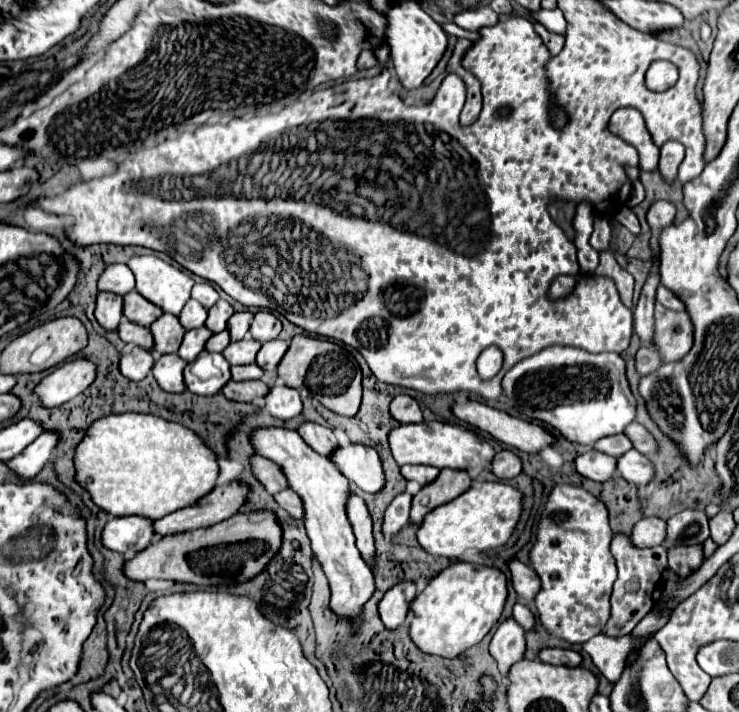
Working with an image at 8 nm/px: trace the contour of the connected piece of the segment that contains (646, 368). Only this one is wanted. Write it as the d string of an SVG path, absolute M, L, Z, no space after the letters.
M641 347L637 351L637 357L635 357L635 365L637 365L637 371L641 375L649 375L653 373L657 367L661 367L661 357L655 353L655 349L649 349L649 347Z

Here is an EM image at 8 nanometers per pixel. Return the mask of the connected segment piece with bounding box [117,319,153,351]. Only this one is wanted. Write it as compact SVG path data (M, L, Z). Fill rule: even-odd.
M123 319L117 327L117 333L125 343L135 343L135 345L141 345L141 347L153 351L153 339L151 339L151 333L147 327Z

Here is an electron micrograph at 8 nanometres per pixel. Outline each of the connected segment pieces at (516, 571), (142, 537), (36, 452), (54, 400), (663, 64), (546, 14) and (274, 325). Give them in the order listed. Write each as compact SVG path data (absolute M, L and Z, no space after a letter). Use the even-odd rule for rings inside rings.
M519 559L509 561L509 569L511 569L511 581L519 595L519 601L531 605L533 597L541 591L541 581L537 573L533 573L533 569L523 565Z
M139 515L115 517L103 529L103 545L123 553L127 559L147 549L153 537L153 519Z
M55 429L45 431L41 437L37 437L29 445L29 449L25 449L21 455L17 455L13 461L9 461L9 467L23 479L33 479L43 469L43 465L49 461L51 449L55 449L59 445L59 441L61 441L59 431L55 431Z
M73 359L55 367L35 389L35 397L43 401L43 407L59 407L79 393L83 393L97 377L97 365L89 359Z
M653 61L645 73L645 81L651 91L665 91L677 81L677 67L669 61Z
M553 9L553 11L537 11L537 13L531 13L531 17L541 23L549 33L557 33L557 35L564 35L566 30L566 20L564 19L563 13L559 9Z
M257 311L253 321L251 321L249 333L261 343L277 339L279 333L281 333L281 321L269 311Z

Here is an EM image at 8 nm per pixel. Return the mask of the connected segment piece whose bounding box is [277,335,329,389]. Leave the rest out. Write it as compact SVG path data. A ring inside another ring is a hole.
M295 335L291 341L291 347L287 349L285 357L281 359L277 371L279 377L287 387L301 389L305 385L307 371L315 357L329 355L329 341L313 339L305 335Z

